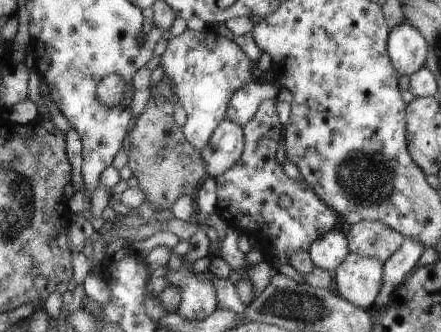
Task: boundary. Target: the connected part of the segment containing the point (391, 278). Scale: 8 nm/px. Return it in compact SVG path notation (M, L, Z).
M406 238L403 244L383 263L383 282L371 309L384 307L394 290L406 281L417 267L417 261L425 247L414 238Z

